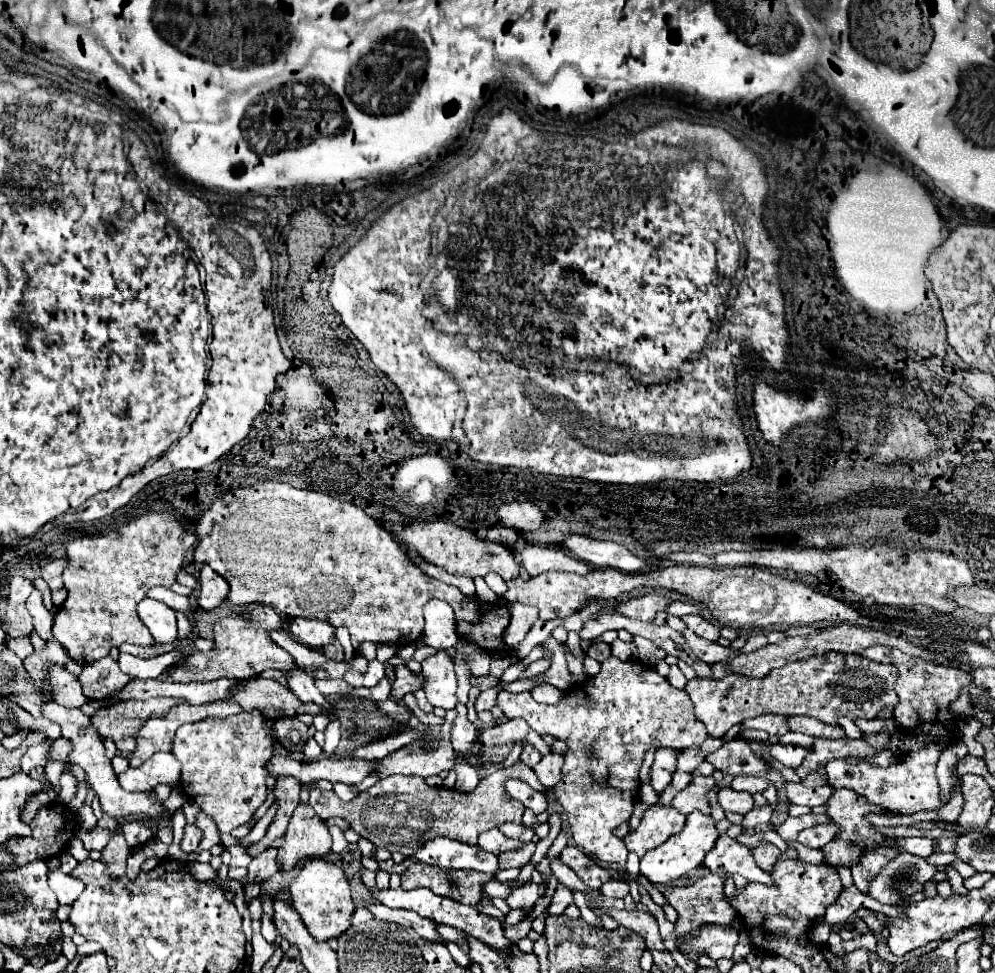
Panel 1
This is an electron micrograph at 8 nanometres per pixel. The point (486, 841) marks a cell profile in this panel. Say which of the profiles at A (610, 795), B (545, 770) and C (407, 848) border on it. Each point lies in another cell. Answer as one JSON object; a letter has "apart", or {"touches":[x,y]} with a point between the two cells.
{"A":"apart","B":"apart","C":{"touches":[485,831]}}

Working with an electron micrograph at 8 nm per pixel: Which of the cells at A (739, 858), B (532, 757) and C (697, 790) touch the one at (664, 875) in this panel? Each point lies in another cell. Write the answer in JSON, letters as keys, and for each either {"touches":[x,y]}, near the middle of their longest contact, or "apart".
{"A":{"touches":[710,849]},"B":"apart","C":{"touches":[700,811]}}

